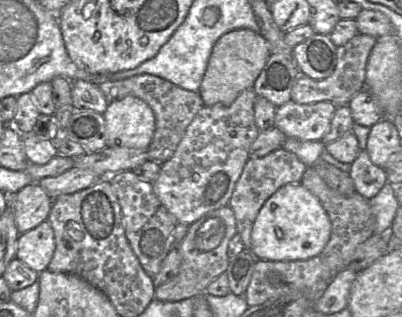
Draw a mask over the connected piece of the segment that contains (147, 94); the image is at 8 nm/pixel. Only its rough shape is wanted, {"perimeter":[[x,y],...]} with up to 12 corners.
{"perimeter":[[152,74],[98,86],[109,103],[131,95],[155,115],[148,160],[173,156],[204,106],[198,92]]}

